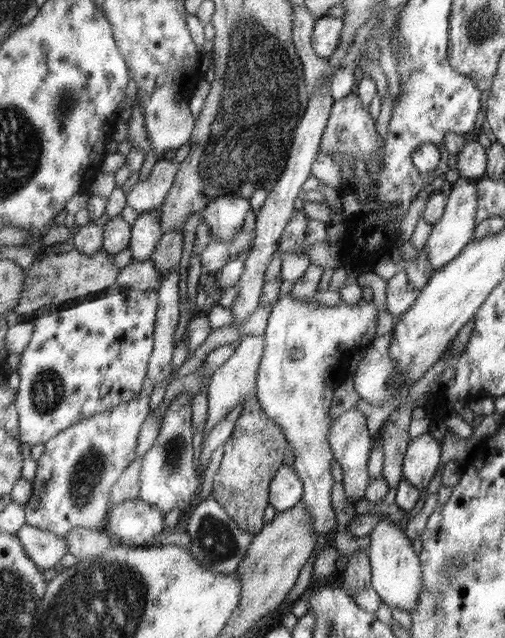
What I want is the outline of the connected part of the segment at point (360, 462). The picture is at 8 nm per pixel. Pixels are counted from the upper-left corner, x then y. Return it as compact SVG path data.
M353 408L342 413L334 420L330 431L331 450L335 454L335 460L338 461L343 469L343 487L348 499L352 502L361 500L365 497L365 491L369 485L369 453L376 440L371 436L367 429L367 417Z

